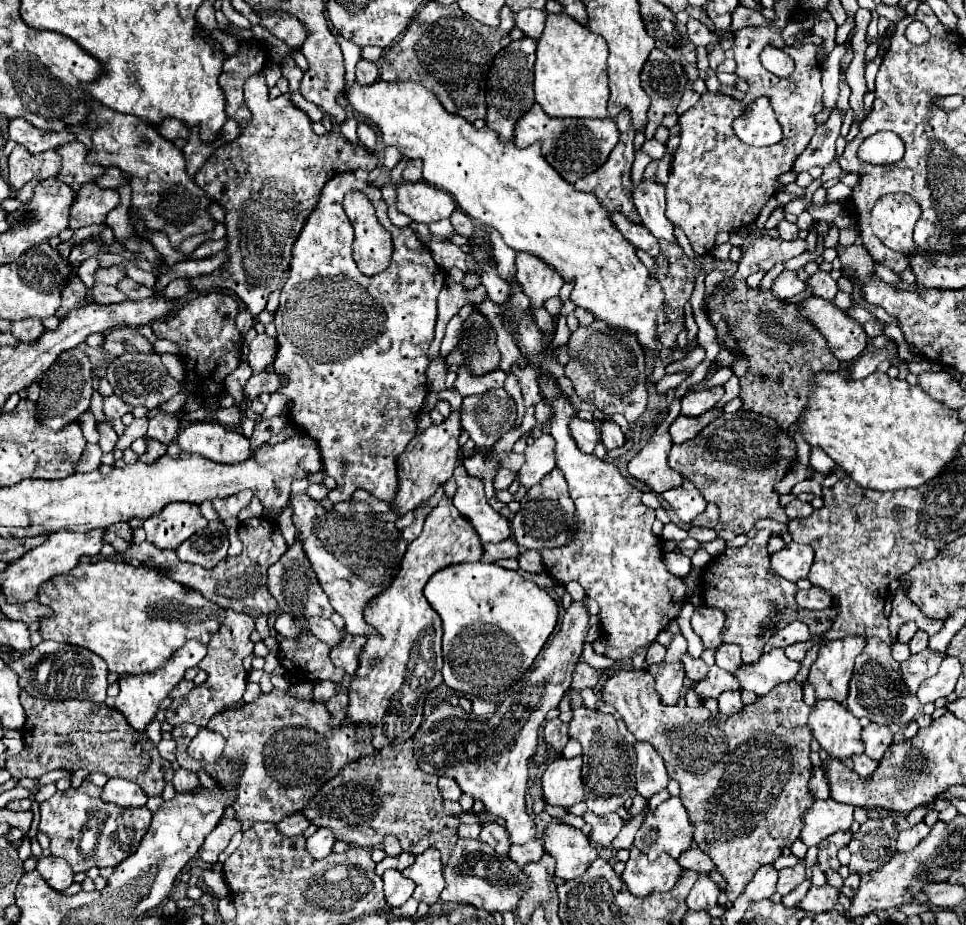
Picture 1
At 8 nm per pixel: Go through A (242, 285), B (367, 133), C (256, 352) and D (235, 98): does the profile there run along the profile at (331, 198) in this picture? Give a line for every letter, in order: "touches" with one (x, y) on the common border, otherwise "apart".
A: touches (302, 229)
B: apart
C: touches (276, 349)
D: apart

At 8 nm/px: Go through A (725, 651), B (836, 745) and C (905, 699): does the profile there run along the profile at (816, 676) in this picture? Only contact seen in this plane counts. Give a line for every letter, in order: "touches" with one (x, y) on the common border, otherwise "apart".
A: apart
B: touches (832, 700)
C: touches (853, 670)

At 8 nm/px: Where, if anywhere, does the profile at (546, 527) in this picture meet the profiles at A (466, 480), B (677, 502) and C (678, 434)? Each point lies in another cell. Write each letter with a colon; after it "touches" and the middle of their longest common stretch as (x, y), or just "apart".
A: touches (511, 528)
B: apart
C: apart

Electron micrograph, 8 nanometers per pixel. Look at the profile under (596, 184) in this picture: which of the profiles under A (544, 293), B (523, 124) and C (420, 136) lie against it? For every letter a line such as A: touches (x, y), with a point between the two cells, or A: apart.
A: apart
B: touches (608, 153)
C: touches (592, 195)

